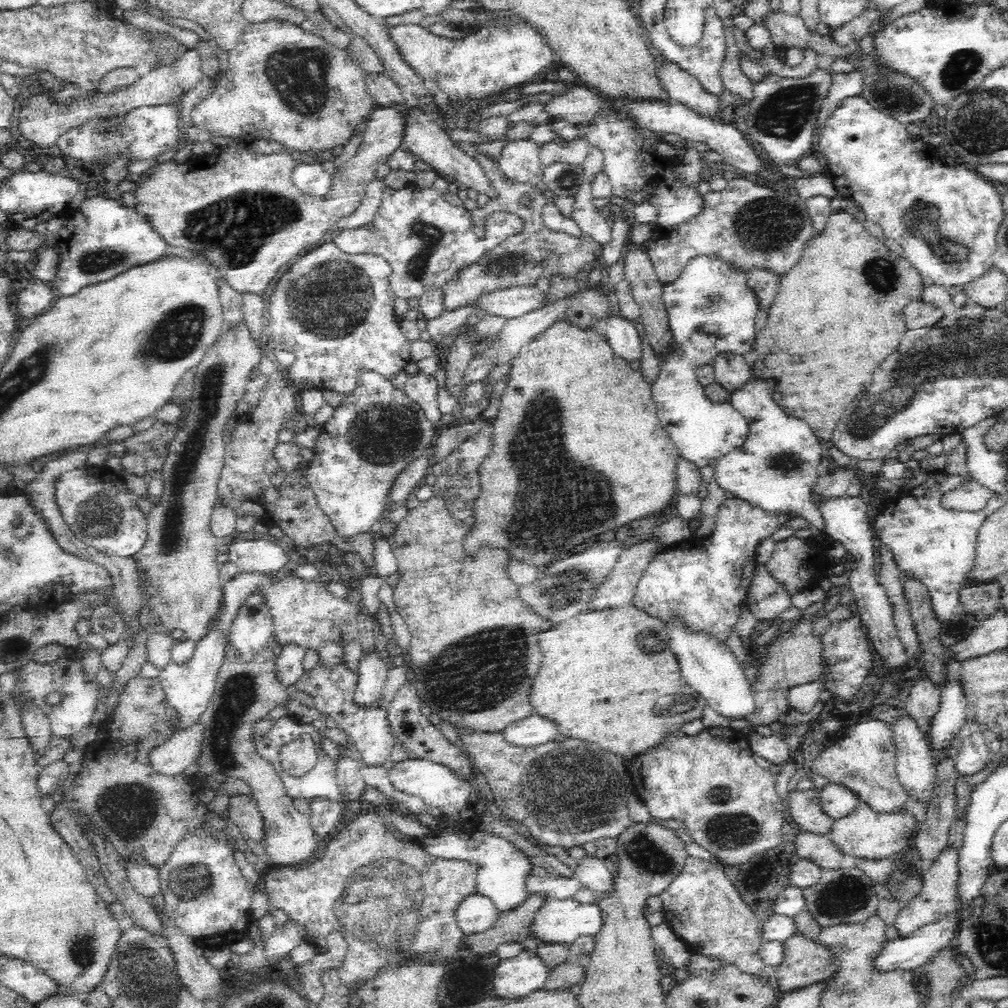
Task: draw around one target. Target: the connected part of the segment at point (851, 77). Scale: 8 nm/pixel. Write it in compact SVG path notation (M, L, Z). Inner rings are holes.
M857 71L851 74L832 74L828 94L822 100L820 110L816 117L815 135L819 135L820 130L824 129L827 118L840 106L840 103L845 98L860 95L862 88L863 80L861 74Z

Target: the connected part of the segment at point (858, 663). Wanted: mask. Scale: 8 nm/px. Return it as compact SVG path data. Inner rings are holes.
M854 614L849 620L830 624L820 638L823 643L822 664L828 665L826 690L833 697L840 697L842 702L852 702L872 669L874 651L867 638L867 630L859 616Z

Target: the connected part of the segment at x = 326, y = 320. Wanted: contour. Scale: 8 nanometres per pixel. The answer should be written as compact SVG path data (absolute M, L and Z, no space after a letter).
M329 237L320 246L309 250L306 254L295 258L294 262L288 268L288 272L284 272L280 276L280 280L274 286L274 292L268 300L268 318L266 324L266 337L270 338L274 344L274 350L288 350L295 355L295 362L288 368L287 374L291 382L299 388L302 383L308 383L310 388L321 391L332 390L341 394L351 395L359 386L360 374L364 372L374 372L384 376L384 379L390 379L394 374L402 371L404 366L411 361L411 341L404 337L400 330L401 317L396 315L394 310L394 302L396 295L394 289L390 286L390 276L392 275L391 265L380 254L365 252L365 253L348 253L340 249L340 247Z

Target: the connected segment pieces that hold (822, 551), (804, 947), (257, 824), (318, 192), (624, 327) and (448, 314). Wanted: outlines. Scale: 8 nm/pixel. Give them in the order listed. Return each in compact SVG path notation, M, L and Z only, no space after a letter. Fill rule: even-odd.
M793 535L775 544L775 551L768 557L765 565L776 582L779 582L780 586L783 586L790 596L794 596L794 594L800 594L804 590L812 590L812 588L818 587L816 574L834 565L833 559L826 554L828 548L828 544L818 542L816 536L800 539Z
M795 934L783 945L784 956L775 972L782 994L824 981L836 970L831 952L814 939Z
M232 796L228 818L238 826L246 840L262 843L264 823L254 799L245 796Z
M298 162L295 166L291 179L295 187L308 196L326 196L330 192L331 174L328 174L321 164L305 164Z
M621 315L605 319L604 336L616 356L630 362L641 358L641 340L632 321Z
M474 300L471 305L458 307L455 309L444 309L437 317L426 320L427 331L431 336L432 343L441 346L453 337L453 335L466 327L466 319L478 312Z

